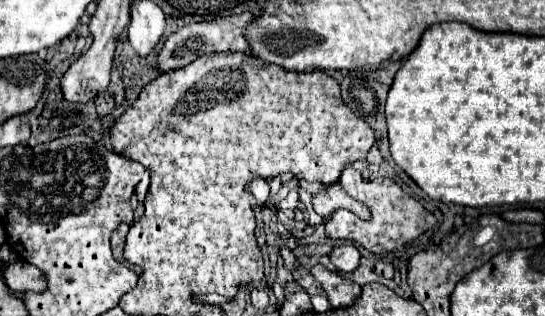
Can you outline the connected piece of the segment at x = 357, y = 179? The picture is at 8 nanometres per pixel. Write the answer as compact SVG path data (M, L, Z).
M348 164L344 166L344 172L340 176L340 184L348 196L352 196L358 202L364 202L364 206L368 206L372 216L368 220L362 220L350 210L336 210L326 220L326 236L330 236L332 240L348 240L348 242L364 246L372 254L386 254L386 252L394 252L398 248L410 246L420 234L436 226L436 218L390 178L376 178L366 182L362 174Z

